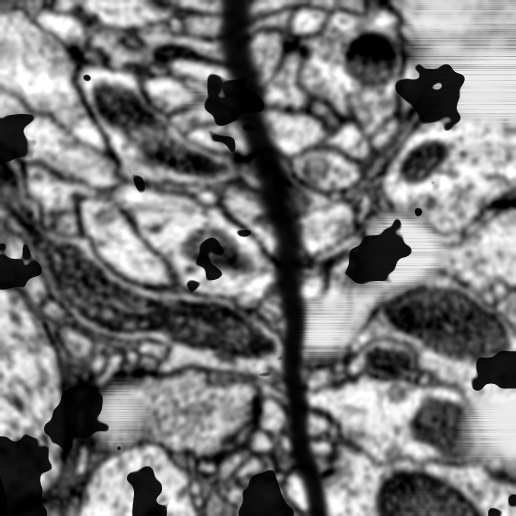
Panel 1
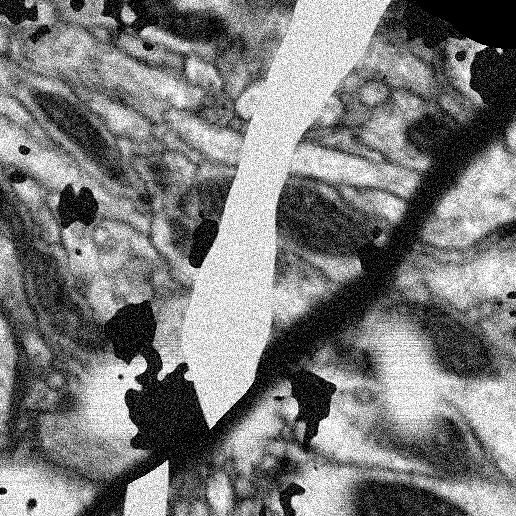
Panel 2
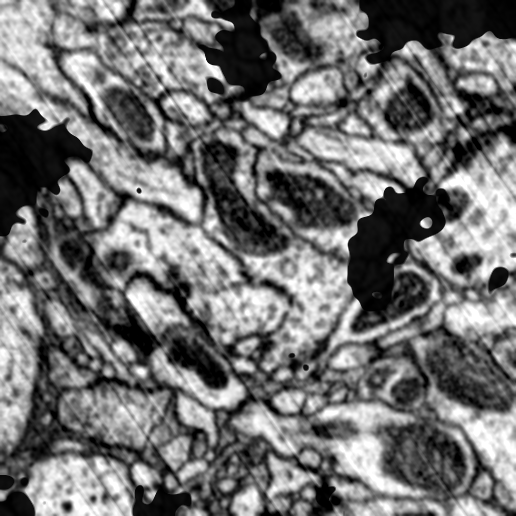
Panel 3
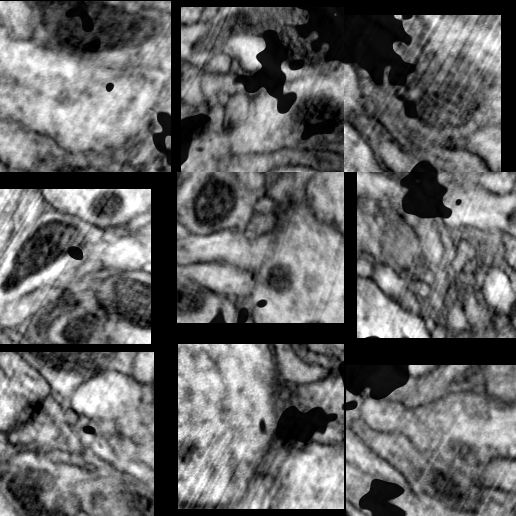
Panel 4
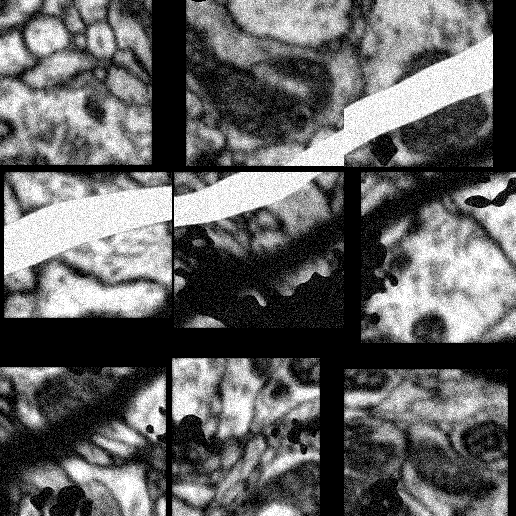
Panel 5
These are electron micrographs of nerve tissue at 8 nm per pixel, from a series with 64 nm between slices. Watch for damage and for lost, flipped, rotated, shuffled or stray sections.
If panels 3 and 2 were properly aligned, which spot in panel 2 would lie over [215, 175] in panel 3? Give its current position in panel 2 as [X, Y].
[165, 194]

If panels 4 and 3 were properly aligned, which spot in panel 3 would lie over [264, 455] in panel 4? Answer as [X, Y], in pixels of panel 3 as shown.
[22, 450]

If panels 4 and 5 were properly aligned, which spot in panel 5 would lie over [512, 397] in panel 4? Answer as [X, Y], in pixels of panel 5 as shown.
[127, 102]

